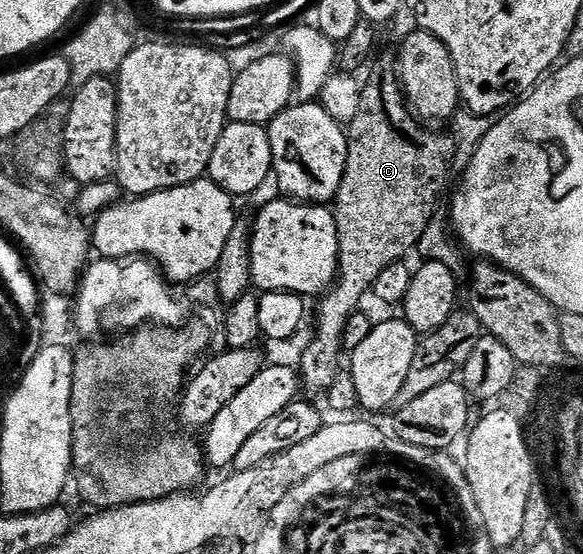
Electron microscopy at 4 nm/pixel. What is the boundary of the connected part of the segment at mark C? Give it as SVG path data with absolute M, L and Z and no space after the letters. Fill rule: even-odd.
M374 90L361 93L358 104L358 111L354 114L346 128L349 146L349 157L346 158L345 176L342 178L341 185L338 186L337 194L334 199L334 211L336 214L336 225L338 226L338 250L340 251L340 270L336 273L335 281L331 288L327 289L319 297L320 309L316 312L316 333L312 336L312 341L308 344L308 349L304 352L304 357L301 358L300 364L298 363L298 372L302 377L302 384L305 389L313 388L314 391L323 393L331 386L335 378L336 372L342 368L340 363L340 354L342 355L343 349L343 330L346 326L347 319L357 312L361 307L360 304L364 300L364 295L367 297L371 293L374 286L374 278L378 278L378 274L382 274L382 270L386 270L386 266L395 264L405 259L404 255L411 253L415 249L416 244L419 242L422 232L426 230L427 223L430 222L432 215L438 210L436 203L440 200L440 188L444 187L448 182L448 172L453 171L453 160L455 158L455 144L452 136L447 133L434 132L428 126L422 126L417 133L404 132L400 133L400 128L396 128L396 124L392 124L392 116L383 111L383 99L380 94Z

